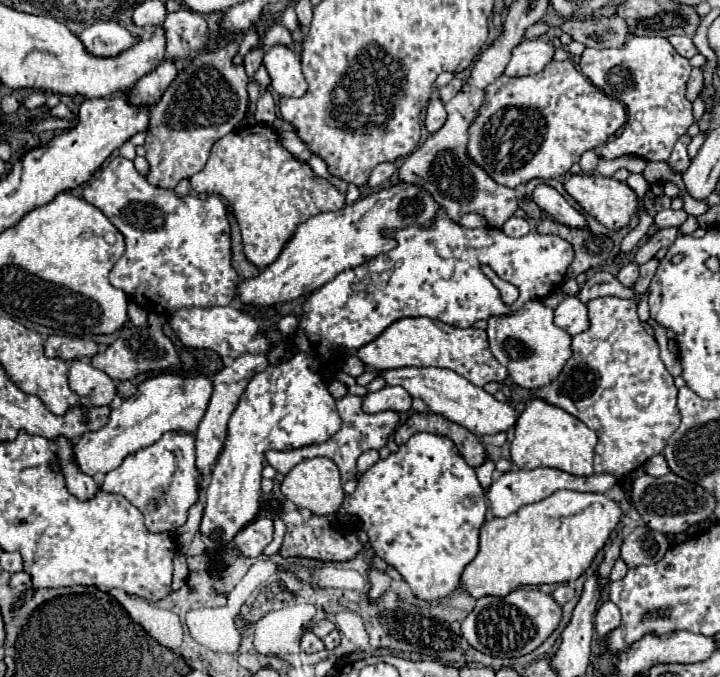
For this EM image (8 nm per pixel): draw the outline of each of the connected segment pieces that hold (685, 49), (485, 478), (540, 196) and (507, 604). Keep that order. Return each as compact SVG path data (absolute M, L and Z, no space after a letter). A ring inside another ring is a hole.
M670 36L668 42L674 46L674 50L684 56L684 58L692 58L696 54L696 48L692 44L692 40L688 36Z
M490 454L486 456L484 464L480 464L480 466L476 468L476 474L478 474L478 480L480 480L482 488L486 490L486 488L488 488L488 484L492 482L492 474L494 474L494 460L492 460L492 456L490 456Z
M538 184L536 190L532 192L532 200L544 212L548 212L556 222L560 222L564 226L570 226L570 228L580 228L580 230L588 228L586 218L576 208L572 208L566 202L566 198L562 194L558 194L554 188L550 188L548 184Z
M518 588L508 596L484 596L476 600L474 610L462 624L462 636L468 644L496 658L520 658L536 650L558 626L562 616L560 606L550 594L536 588Z

